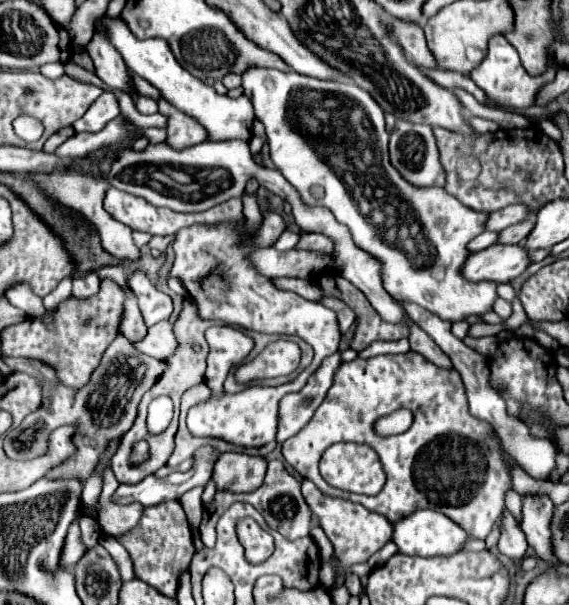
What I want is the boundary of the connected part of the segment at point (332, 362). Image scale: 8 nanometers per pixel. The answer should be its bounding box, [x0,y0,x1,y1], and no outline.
[276,352,342,442]

